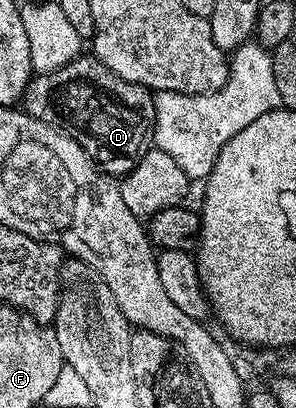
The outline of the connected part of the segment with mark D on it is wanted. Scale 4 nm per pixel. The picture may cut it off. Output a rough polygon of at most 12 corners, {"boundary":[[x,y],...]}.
{"boundary":[[79,55],[26,86],[24,112],[115,179],[152,145],[154,99]]}

